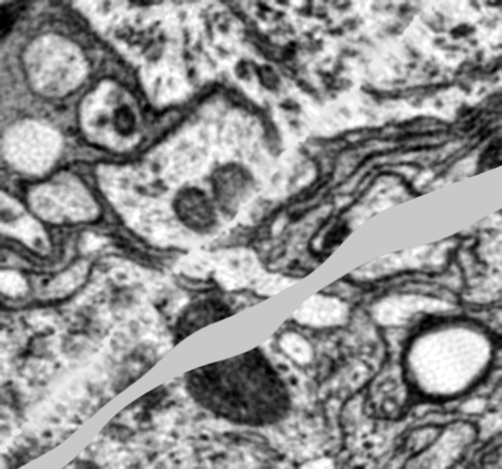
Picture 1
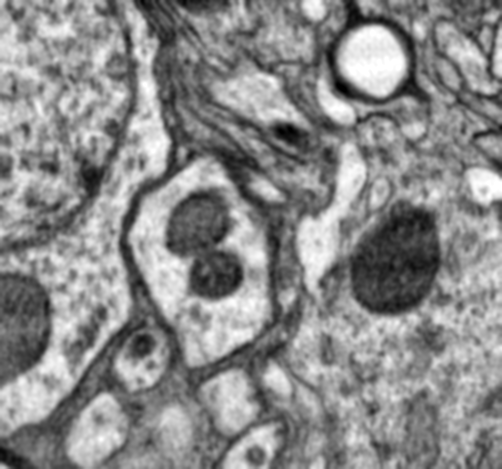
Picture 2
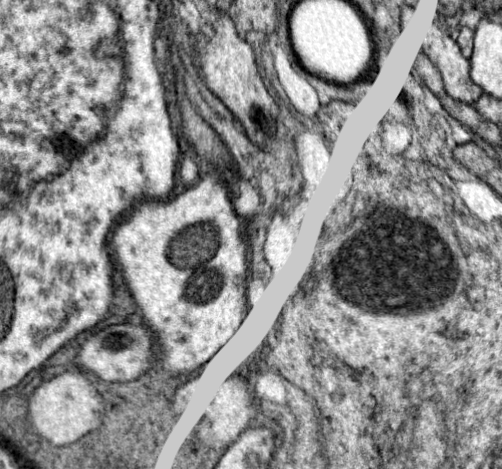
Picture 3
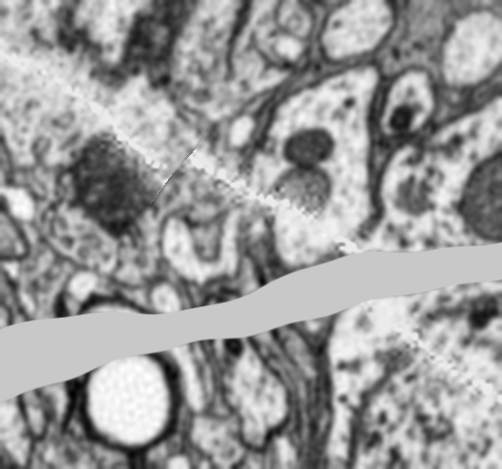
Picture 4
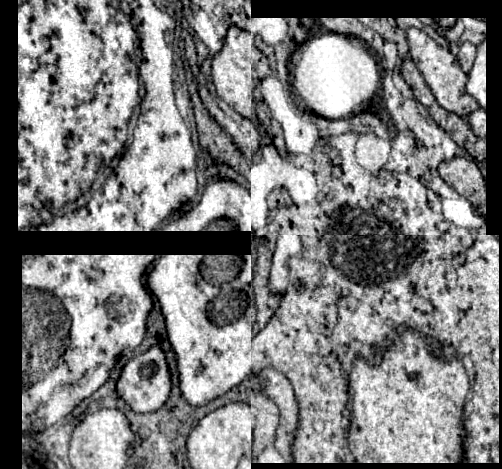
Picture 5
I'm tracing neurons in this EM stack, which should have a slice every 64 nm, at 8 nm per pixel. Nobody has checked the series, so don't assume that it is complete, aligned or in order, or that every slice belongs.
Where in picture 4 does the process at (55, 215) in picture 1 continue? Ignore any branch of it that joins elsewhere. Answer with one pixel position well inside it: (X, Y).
(359, 24)

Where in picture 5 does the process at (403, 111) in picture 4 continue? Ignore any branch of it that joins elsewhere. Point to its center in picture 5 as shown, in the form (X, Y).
(145, 384)

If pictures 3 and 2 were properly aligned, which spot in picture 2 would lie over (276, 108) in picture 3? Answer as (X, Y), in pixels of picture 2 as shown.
(309, 125)

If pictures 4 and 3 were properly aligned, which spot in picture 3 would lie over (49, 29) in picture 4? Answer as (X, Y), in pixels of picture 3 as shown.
(486, 382)

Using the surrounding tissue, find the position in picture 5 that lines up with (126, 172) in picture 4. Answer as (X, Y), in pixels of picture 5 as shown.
(377, 249)

